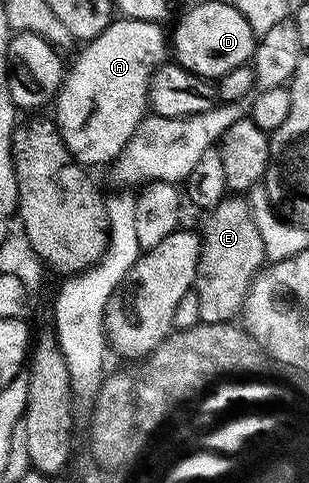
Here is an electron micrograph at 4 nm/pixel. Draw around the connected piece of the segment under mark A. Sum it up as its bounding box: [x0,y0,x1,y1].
[52,18,168,166]

